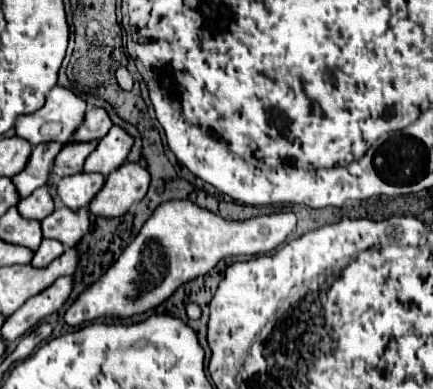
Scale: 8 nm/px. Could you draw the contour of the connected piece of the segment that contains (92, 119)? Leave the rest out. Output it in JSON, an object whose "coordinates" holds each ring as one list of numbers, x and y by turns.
{"coordinates":[[91,107,91,109,85,111,85,121,81,123,81,127,63,145,67,145,67,143,87,143,87,141,101,139,101,137,107,135,107,131,111,129,111,125,113,123,111,123,109,115,105,113,105,109]]}

